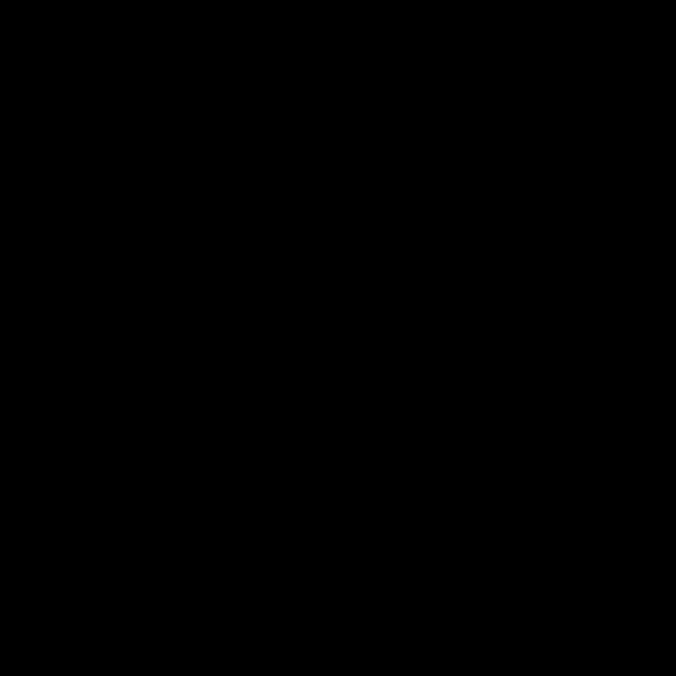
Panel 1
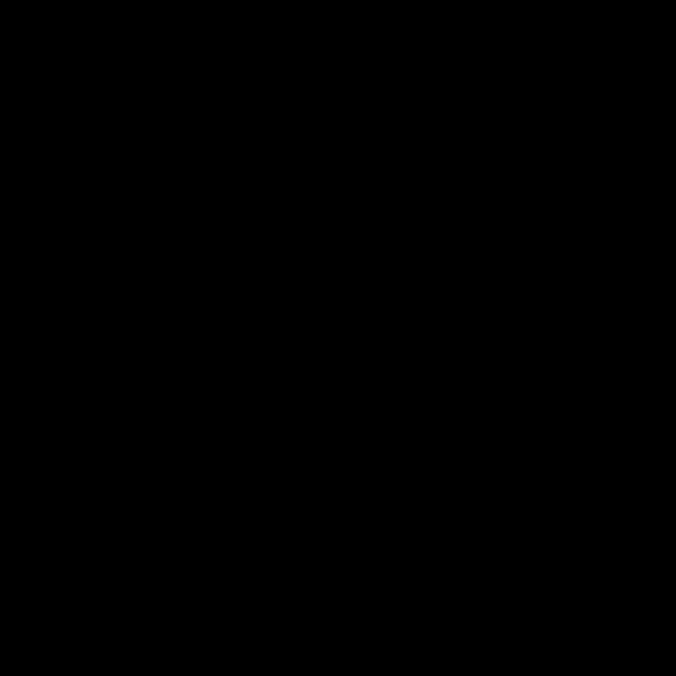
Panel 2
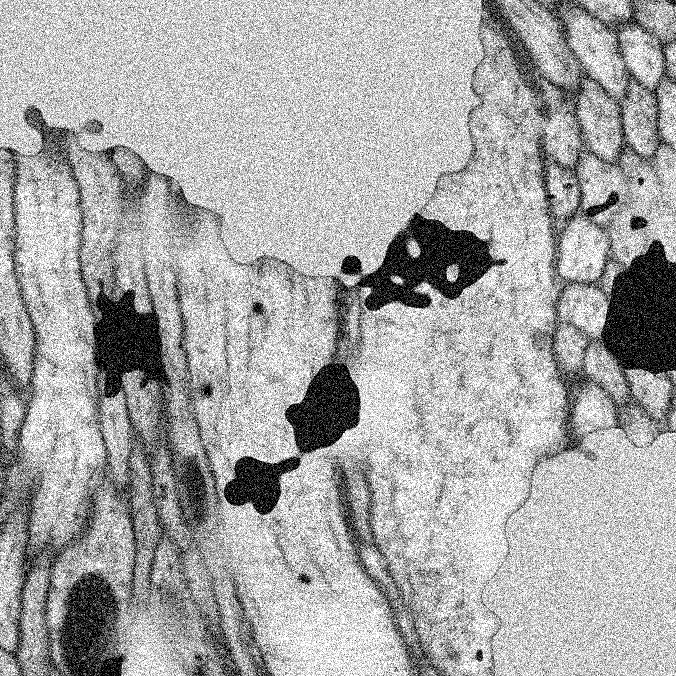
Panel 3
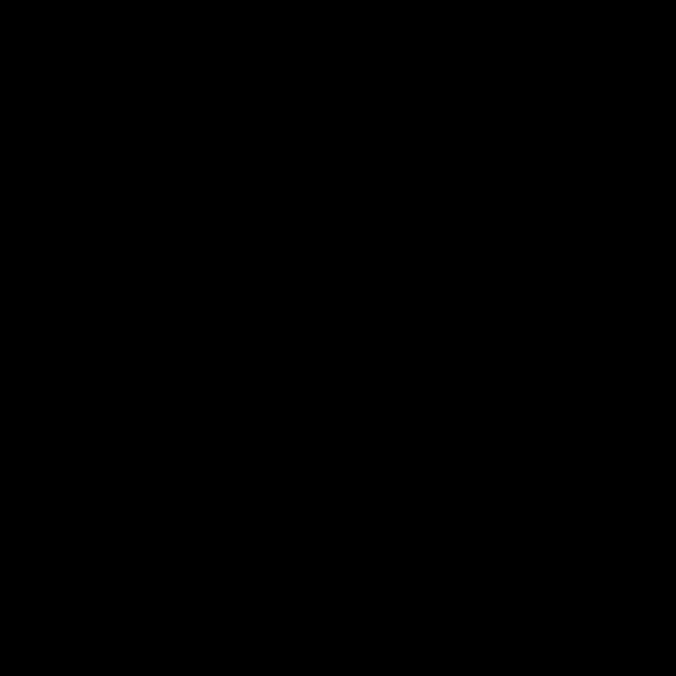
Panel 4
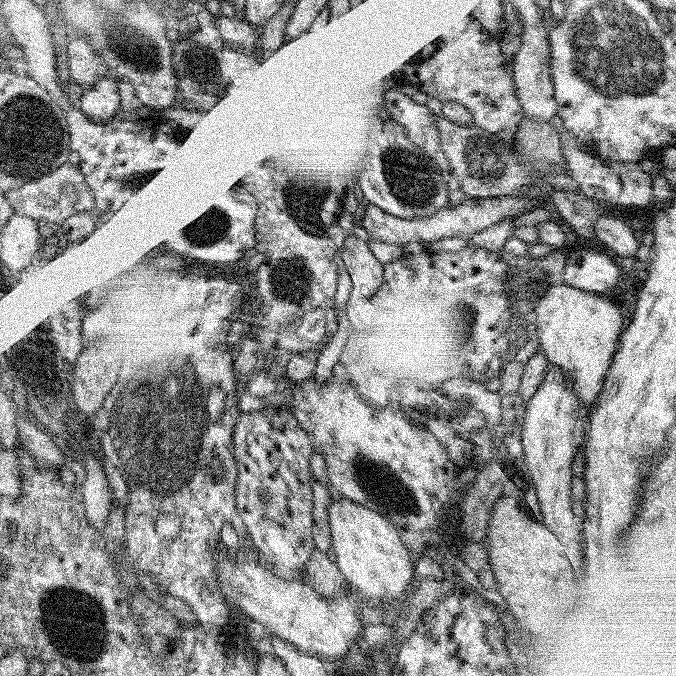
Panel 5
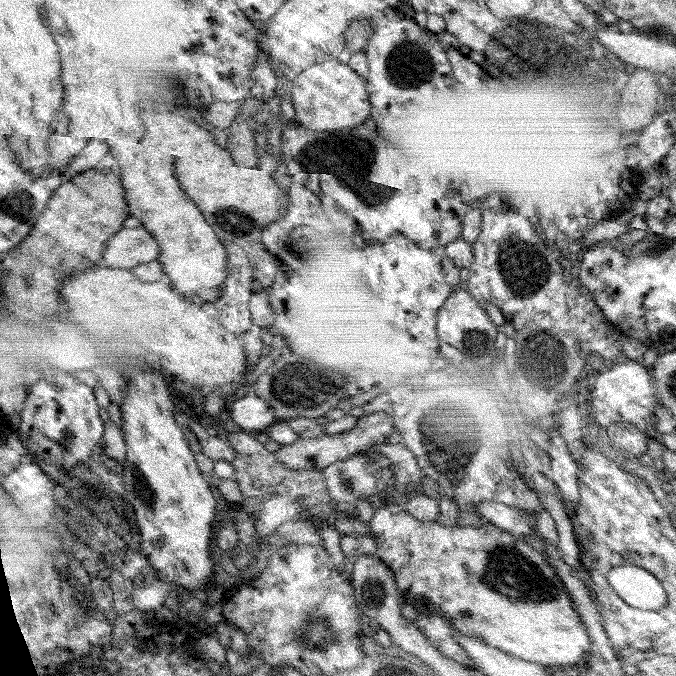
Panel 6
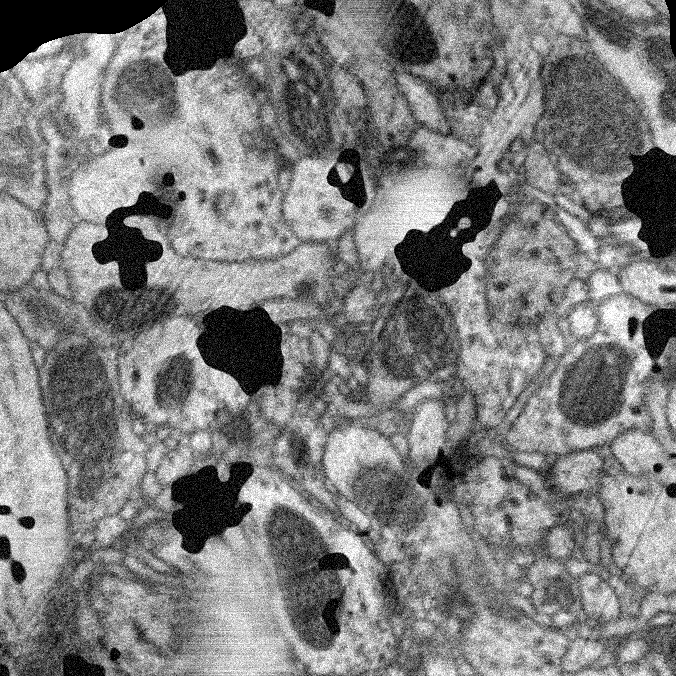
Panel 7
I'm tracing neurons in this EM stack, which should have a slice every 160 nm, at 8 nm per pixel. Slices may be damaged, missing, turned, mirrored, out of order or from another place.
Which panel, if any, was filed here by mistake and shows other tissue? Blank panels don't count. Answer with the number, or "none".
3

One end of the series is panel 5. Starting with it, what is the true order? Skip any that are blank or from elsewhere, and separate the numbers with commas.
5, 6, 7

